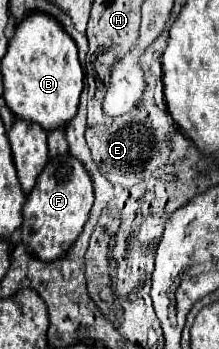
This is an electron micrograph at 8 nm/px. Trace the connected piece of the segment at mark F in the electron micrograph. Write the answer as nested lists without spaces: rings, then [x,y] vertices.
[[[69,152],[51,158],[43,172],[39,174],[35,188],[31,190],[23,206],[21,224],[23,244],[29,246],[39,260],[51,262],[61,258],[83,230],[91,206],[93,206],[93,186],[83,164]]]

